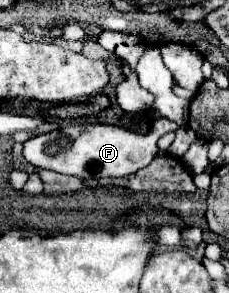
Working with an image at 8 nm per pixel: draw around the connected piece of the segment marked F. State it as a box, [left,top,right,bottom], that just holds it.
[23,118,179,181]

